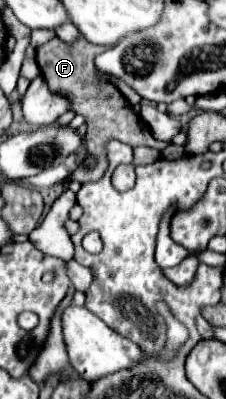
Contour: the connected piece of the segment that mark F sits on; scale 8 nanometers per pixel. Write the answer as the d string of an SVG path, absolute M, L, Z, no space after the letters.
M54 38L50 42L46 42L44 46L36 48L36 62L40 66L40 72L44 76L44 80L48 82L50 90L68 98L72 102L72 110L76 114L82 114L86 120L86 136L84 136L84 146L88 156L92 156L96 160L96 164L92 168L88 168L84 162L72 172L72 180L78 182L88 182L88 180L98 180L102 178L104 170L106 170L106 158L104 158L104 142L110 138L118 138L124 144L130 144L132 148L136 146L150 146L156 150L164 150L168 146L168 142L160 142L152 136L152 132L148 130L148 124L134 112L134 108L130 106L130 102L122 96L122 92L108 82L102 82L96 76L96 66L94 66L94 56L100 54L102 50L106 50L104 46L94 46L86 40L78 42L78 44L64 44L60 38Z

